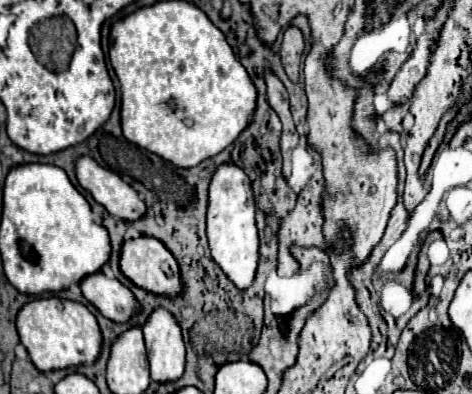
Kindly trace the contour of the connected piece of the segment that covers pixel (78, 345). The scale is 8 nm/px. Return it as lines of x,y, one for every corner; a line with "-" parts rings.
41,298
23,306
17,316
17,330
21,344
27,348
31,362
41,370
65,370
81,364
93,364
103,346
103,336
95,316
79,302

